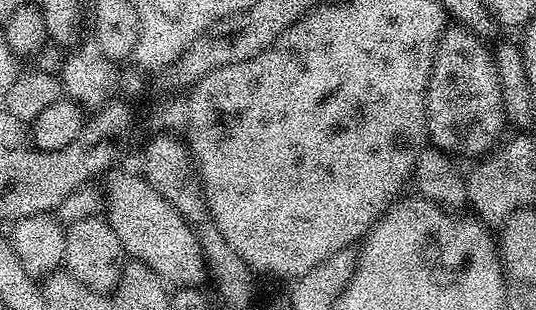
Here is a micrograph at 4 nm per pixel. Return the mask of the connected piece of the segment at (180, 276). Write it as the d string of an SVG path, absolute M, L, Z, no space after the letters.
M114 169L105 176L106 187L104 186L104 218L109 223L116 237L120 237L120 245L126 250L127 256L131 260L139 263L146 263L148 269L152 269L167 284L177 285L178 287L198 287L201 279L207 278L206 262L202 256L200 245L196 241L194 231L176 213L176 209L141 174L133 175L130 171L118 171Z

